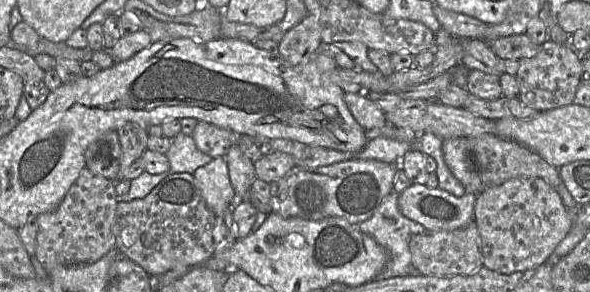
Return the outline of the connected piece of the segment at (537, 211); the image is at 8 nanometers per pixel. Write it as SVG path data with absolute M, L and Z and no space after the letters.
M539 178L512 179L486 188L477 195L474 221L480 236L483 266L501 274L526 271L550 260L555 247L567 235L572 221L559 193Z

